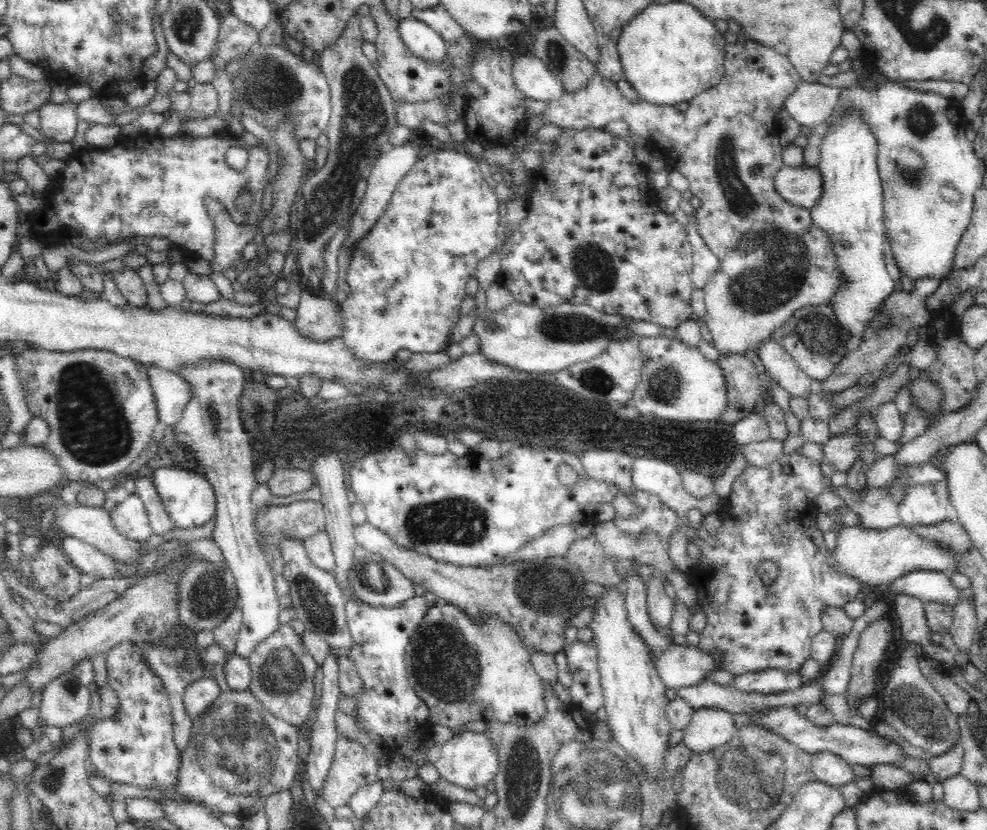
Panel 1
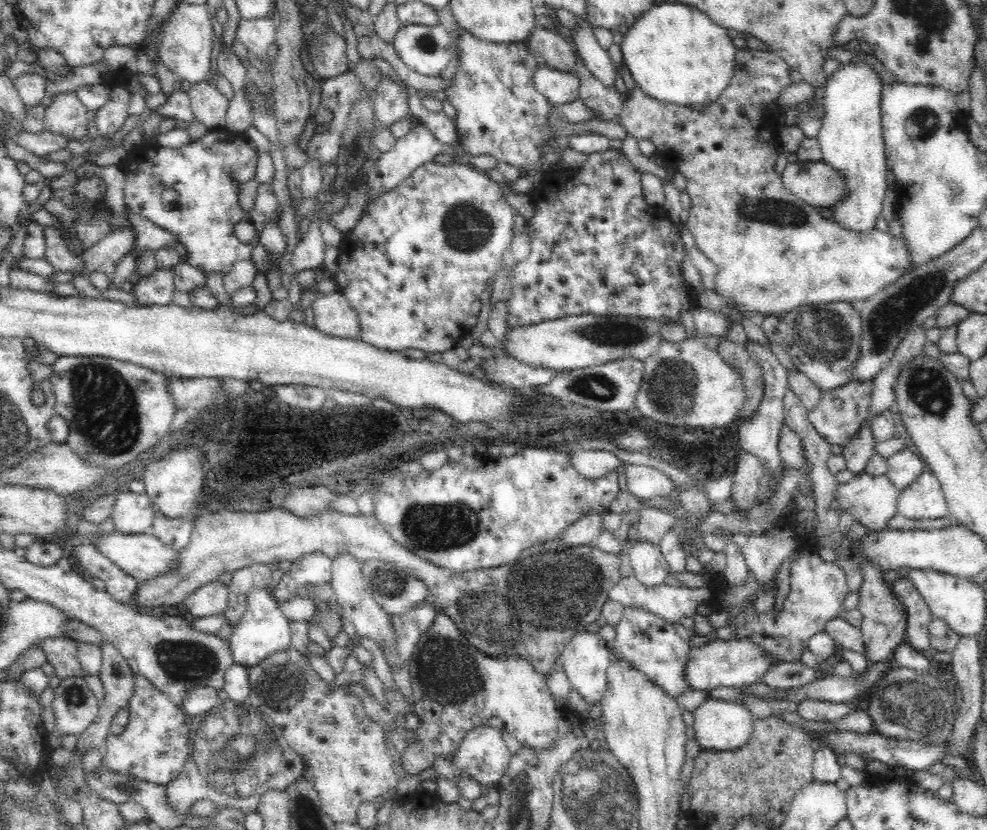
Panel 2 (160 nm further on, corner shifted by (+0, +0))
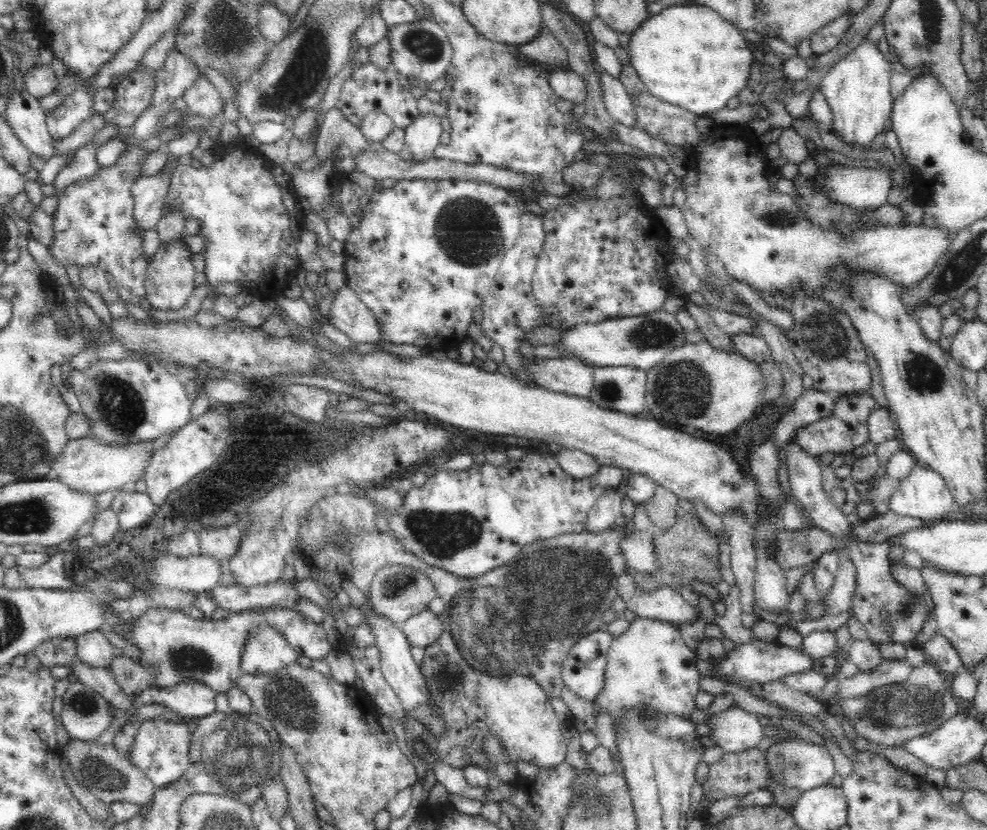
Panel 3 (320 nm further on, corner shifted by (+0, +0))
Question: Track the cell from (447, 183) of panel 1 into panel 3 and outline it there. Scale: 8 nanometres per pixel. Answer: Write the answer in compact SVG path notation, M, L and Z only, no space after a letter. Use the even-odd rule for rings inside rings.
M400 179L393 188L376 191L370 197L366 208L360 217L358 228L353 228L344 242L345 282L359 296L359 299L367 306L376 317L381 328L381 337L384 342L392 344L414 344L426 352L448 352L468 340L468 326L472 324L472 313L475 308L481 306L491 286L495 281L498 269L502 264L506 251L514 246L521 229L521 216L524 210L519 204L519 198L508 189L491 184L474 181L460 181L444 179L428 181L426 179L406 180Z

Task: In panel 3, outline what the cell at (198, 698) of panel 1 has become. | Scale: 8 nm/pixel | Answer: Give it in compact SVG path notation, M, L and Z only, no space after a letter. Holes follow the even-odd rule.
M189 679L165 690L144 689L133 704L138 707L142 704L163 704L181 717L198 720L215 712L216 694L207 684Z

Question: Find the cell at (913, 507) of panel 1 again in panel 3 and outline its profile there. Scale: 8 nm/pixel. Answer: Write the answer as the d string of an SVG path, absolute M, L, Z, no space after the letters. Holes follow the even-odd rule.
M928 466L912 467L910 474L899 481L898 489L893 493L889 501L889 511L900 516L919 518L927 523L942 521L942 518L958 518L960 510L955 504L950 489L946 487L945 480Z

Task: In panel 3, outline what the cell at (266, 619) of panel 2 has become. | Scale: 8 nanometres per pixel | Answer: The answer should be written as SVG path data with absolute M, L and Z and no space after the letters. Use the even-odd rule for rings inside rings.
M272 625L256 627L249 635L241 654L240 668L243 673L268 674L296 663L298 653Z

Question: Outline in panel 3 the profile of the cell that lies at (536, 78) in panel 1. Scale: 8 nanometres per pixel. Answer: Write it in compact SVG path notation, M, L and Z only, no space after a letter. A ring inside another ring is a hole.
M572 69L558 72L550 70L547 79L558 98L566 98L566 100L574 102L579 109L582 107L587 97L587 84L577 72Z

